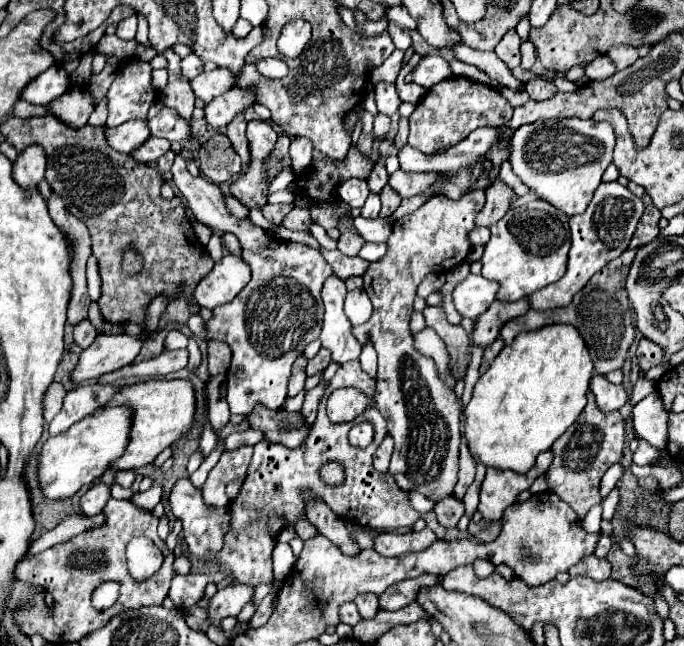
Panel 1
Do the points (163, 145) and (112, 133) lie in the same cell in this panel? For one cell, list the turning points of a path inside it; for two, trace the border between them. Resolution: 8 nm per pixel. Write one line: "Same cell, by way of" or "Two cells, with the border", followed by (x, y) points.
Two cells, with the border (131, 155), (137, 148), (140, 148), (140, 145), (143, 145), (145, 142), (147, 142), (149, 138), (152, 137)

